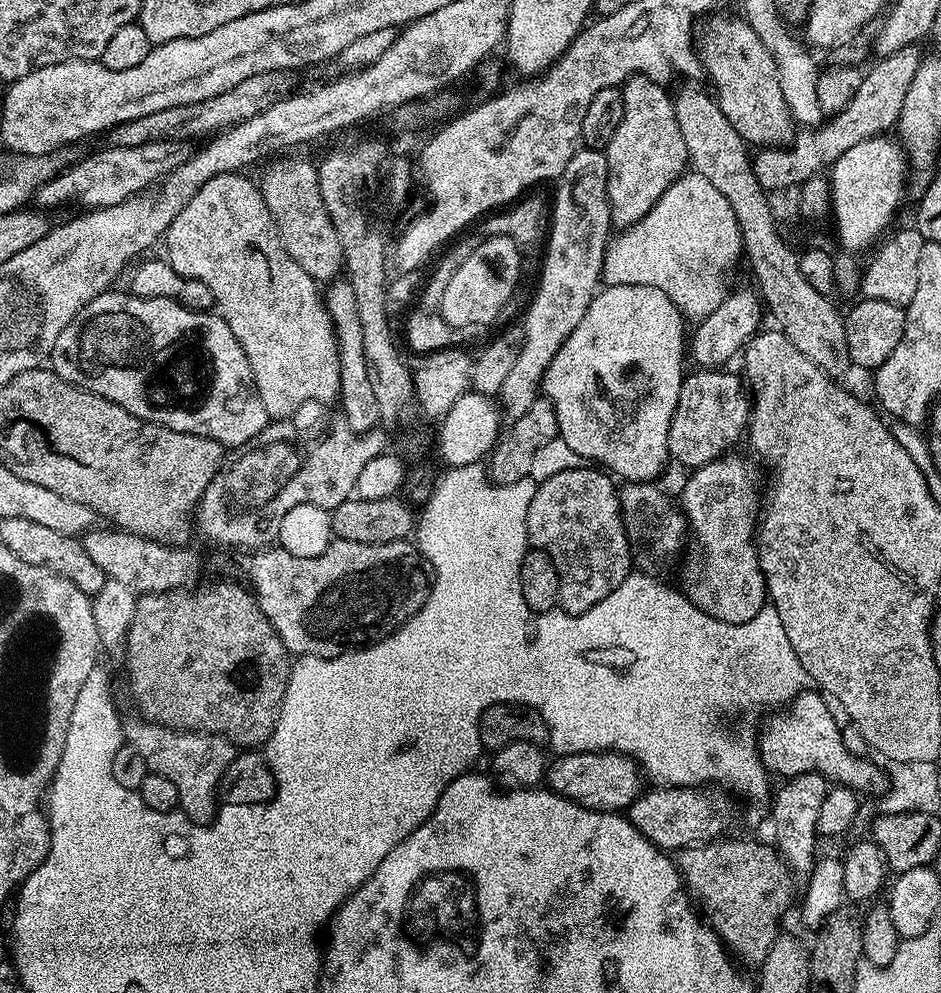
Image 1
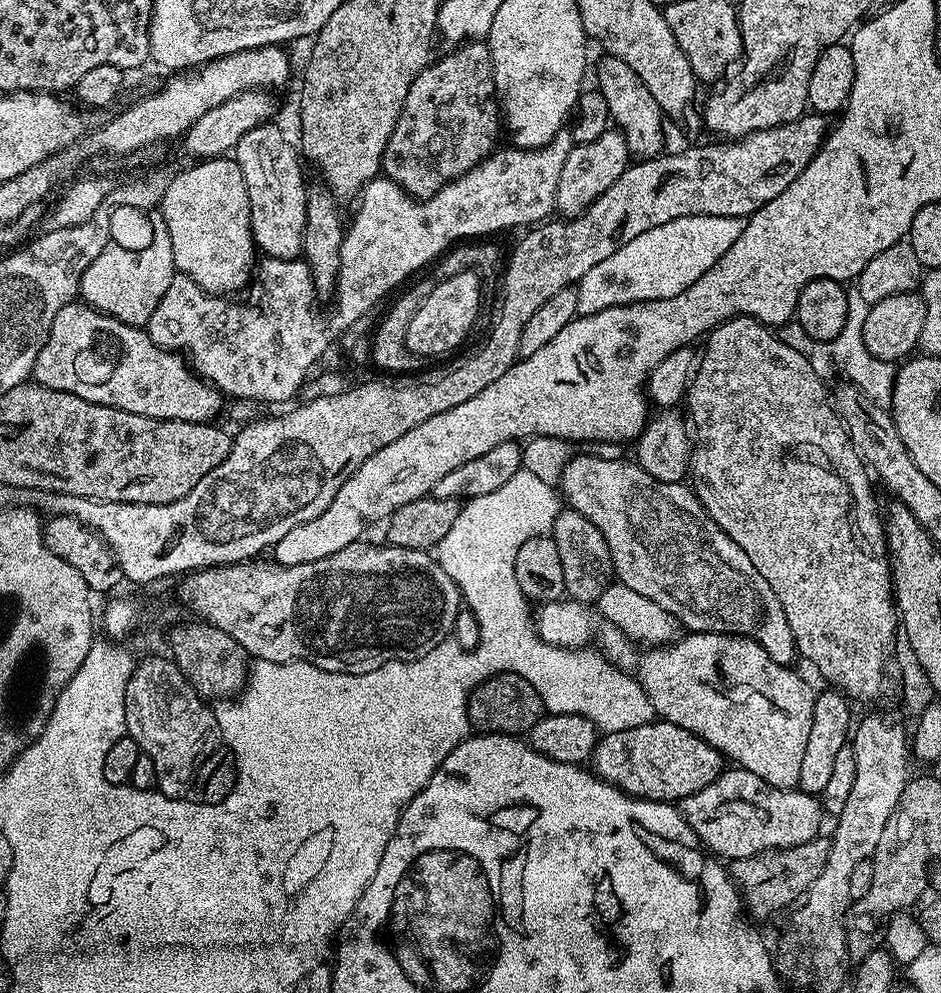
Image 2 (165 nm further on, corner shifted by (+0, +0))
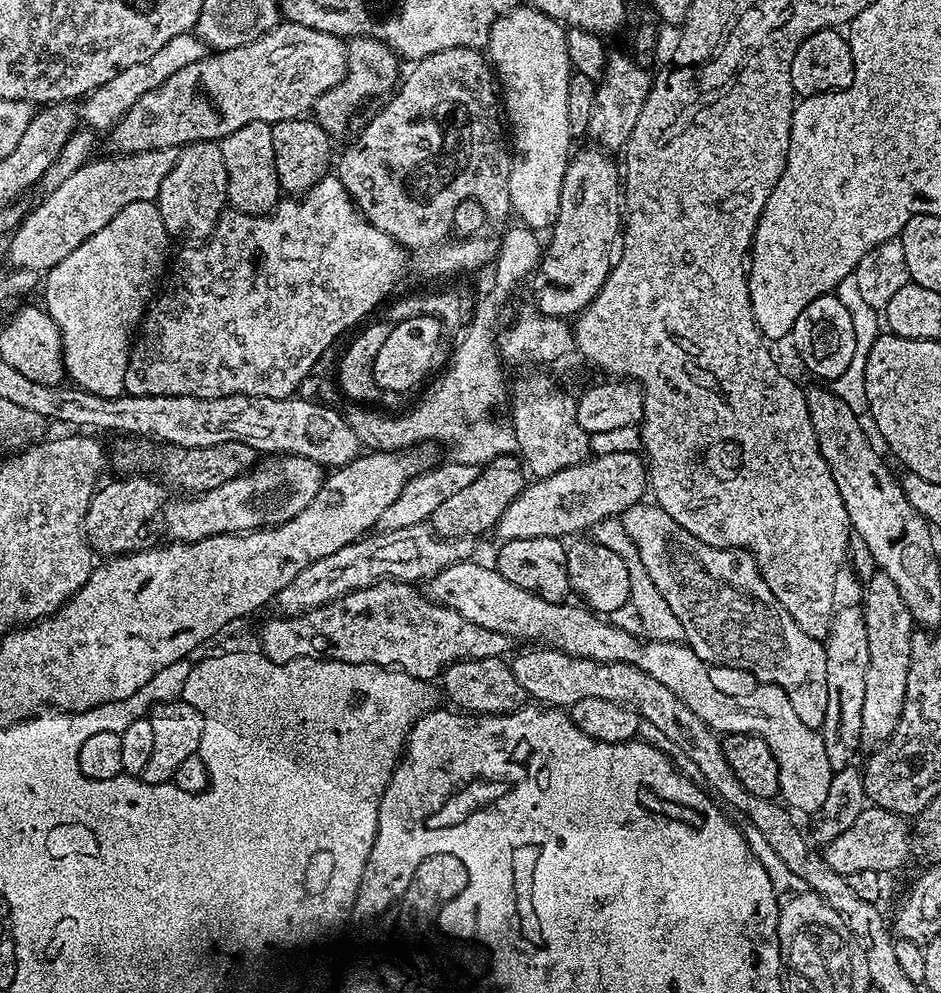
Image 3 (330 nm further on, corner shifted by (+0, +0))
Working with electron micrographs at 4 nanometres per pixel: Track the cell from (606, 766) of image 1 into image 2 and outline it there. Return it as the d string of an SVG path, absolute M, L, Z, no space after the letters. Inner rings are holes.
M659 718L630 730L603 733L597 739L590 761L591 771L601 780L640 800L681 802L702 790L724 770L724 757L704 739L677 724Z

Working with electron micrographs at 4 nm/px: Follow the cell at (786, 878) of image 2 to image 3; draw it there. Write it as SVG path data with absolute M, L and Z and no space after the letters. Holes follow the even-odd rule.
M866 806L850 829L823 845L822 855L830 870L846 877L855 874L857 870L874 870L887 874L903 866L904 859L908 856L908 844L910 848L910 824L905 817L885 808Z

